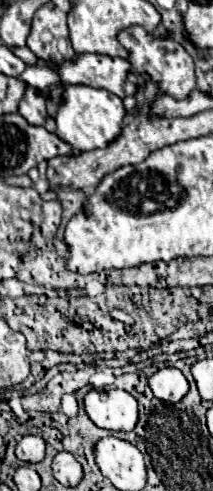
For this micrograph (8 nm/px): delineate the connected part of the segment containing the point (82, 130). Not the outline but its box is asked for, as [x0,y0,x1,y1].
[56,86,126,152]

